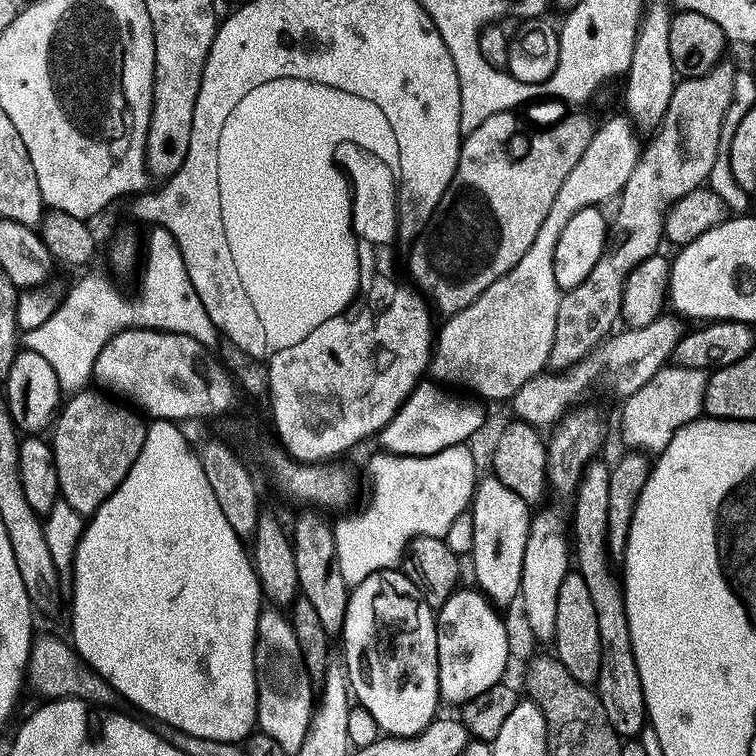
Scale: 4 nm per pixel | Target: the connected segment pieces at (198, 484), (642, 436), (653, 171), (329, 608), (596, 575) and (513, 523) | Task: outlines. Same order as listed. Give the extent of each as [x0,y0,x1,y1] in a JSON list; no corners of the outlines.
[[70,419,262,742],[620,363,708,454],[547,62,736,371],[290,510,350,638],[570,458,648,738],[470,474,530,606]]

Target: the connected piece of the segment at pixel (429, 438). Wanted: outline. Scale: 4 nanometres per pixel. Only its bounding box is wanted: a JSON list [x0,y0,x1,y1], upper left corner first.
[378,381,486,456]

